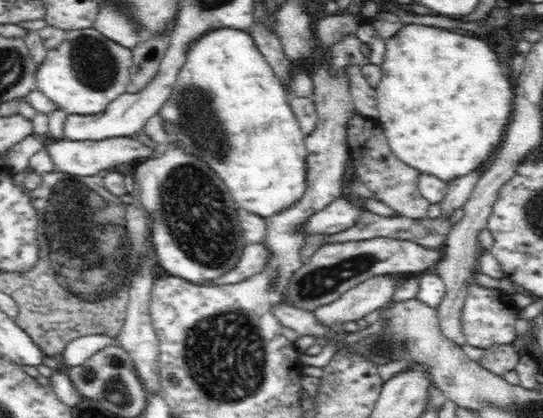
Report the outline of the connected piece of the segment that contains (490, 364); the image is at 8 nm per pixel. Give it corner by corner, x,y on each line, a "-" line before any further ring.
466,342
460,347
470,360
496,375
503,375
508,370
514,369
519,361
519,352
514,343
492,345
487,349
481,349
470,346

